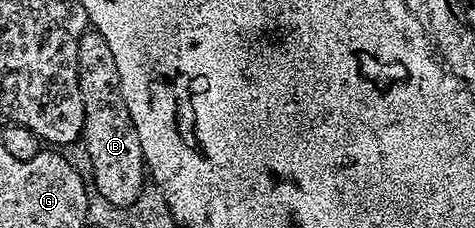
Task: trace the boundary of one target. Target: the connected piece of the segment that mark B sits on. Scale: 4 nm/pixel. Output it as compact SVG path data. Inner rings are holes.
M89 31L82 35L82 39L78 43L78 83L80 84L80 90L82 91L82 103L84 104L84 132L82 134L82 146L84 145L84 149L86 152L88 152L88 161L90 164L92 164L92 181L91 184L94 186L96 184L96 189L98 192L100 192L100 197L104 201L109 201L110 205L112 207L115 207L117 205L134 205L138 198L143 195L144 190L146 188L146 182L144 182L144 177L146 181L146 166L144 164L144 156L142 155L142 143L138 143L138 131L134 127L134 119L130 119L130 111L126 111L126 99L122 99L122 83L118 79L118 66L116 63L116 60L114 59L114 54L110 51L110 46L107 45L106 39L102 39L102 35L100 33L97 33L95 31Z

